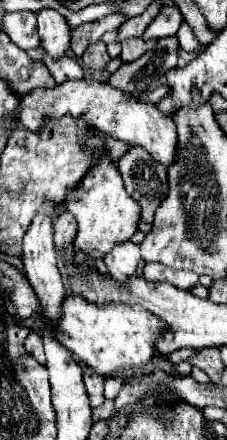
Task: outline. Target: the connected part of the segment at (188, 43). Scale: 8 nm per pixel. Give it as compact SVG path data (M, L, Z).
M187 23L181 25L181 29L177 31L177 37L179 37L179 43L181 43L183 51L187 51L187 53L199 53L201 45L195 39L195 35L193 35L193 31L191 31L191 27Z

